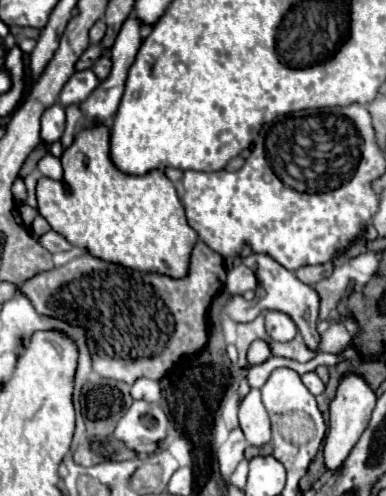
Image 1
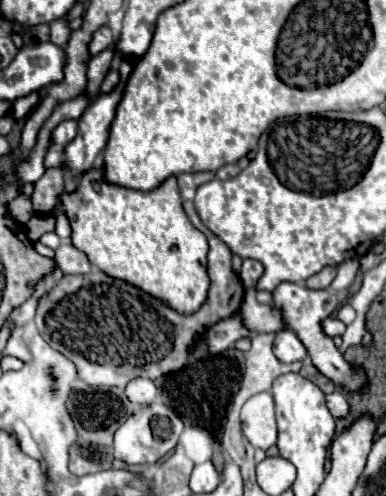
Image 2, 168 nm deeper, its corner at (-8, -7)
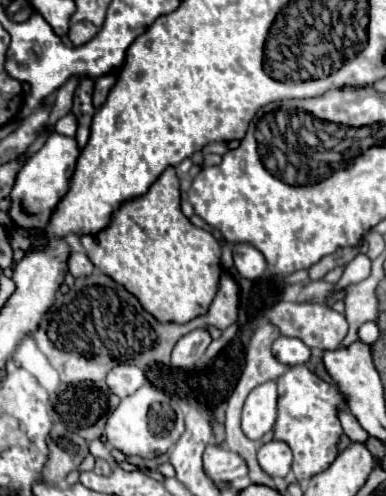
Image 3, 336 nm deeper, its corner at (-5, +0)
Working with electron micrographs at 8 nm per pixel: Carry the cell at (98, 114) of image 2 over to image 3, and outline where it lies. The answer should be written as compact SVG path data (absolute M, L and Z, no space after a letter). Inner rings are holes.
M51 134L47 142L43 144L43 148L25 162L21 172L17 172L17 180L7 198L11 202L9 214L13 220L17 220L23 226L23 230L35 234L45 228L53 208L57 206L57 202L65 196L69 188L69 180L73 176L77 156L79 156L79 148L73 138Z

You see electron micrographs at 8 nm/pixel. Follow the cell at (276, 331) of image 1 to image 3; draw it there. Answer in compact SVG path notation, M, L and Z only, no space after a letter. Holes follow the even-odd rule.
M279 336L273 344L273 356L285 366L299 366L309 360L311 350L297 338Z

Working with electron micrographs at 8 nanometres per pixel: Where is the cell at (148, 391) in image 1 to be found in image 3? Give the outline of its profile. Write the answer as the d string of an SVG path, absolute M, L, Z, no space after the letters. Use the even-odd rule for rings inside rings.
M117 364L107 372L107 386L113 394L117 394L119 398L125 398L129 394L133 394L137 388L141 388L145 384L145 374L141 368L133 366L133 364Z

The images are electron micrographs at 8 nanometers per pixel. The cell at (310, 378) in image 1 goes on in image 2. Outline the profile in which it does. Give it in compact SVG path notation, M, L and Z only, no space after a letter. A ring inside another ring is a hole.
M334 391L326 397L326 405L334 417L344 417L348 413L348 403L340 391Z

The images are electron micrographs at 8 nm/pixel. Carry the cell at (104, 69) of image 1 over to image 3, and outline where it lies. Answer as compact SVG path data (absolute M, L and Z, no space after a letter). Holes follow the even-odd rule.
M105 74L105 76L95 80L95 90L93 90L93 106L95 108L99 108L105 102L105 98L107 98L107 94L109 94L113 84L115 84L115 76L113 74Z

